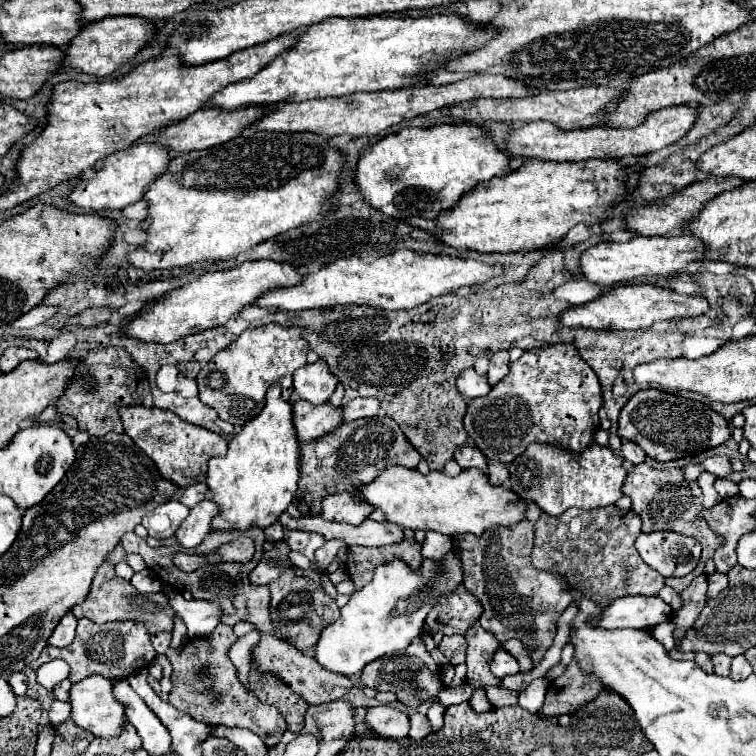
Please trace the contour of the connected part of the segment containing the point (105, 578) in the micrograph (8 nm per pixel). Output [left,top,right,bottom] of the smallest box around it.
[73,562,175,634]

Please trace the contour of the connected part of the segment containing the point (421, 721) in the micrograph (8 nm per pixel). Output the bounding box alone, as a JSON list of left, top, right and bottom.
[409,712,433,740]

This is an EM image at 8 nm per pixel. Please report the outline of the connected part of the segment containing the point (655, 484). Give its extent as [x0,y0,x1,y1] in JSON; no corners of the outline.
[623,464,725,558]

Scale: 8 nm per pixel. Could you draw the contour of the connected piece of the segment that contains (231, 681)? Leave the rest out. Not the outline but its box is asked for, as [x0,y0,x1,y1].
[167,624,287,746]

